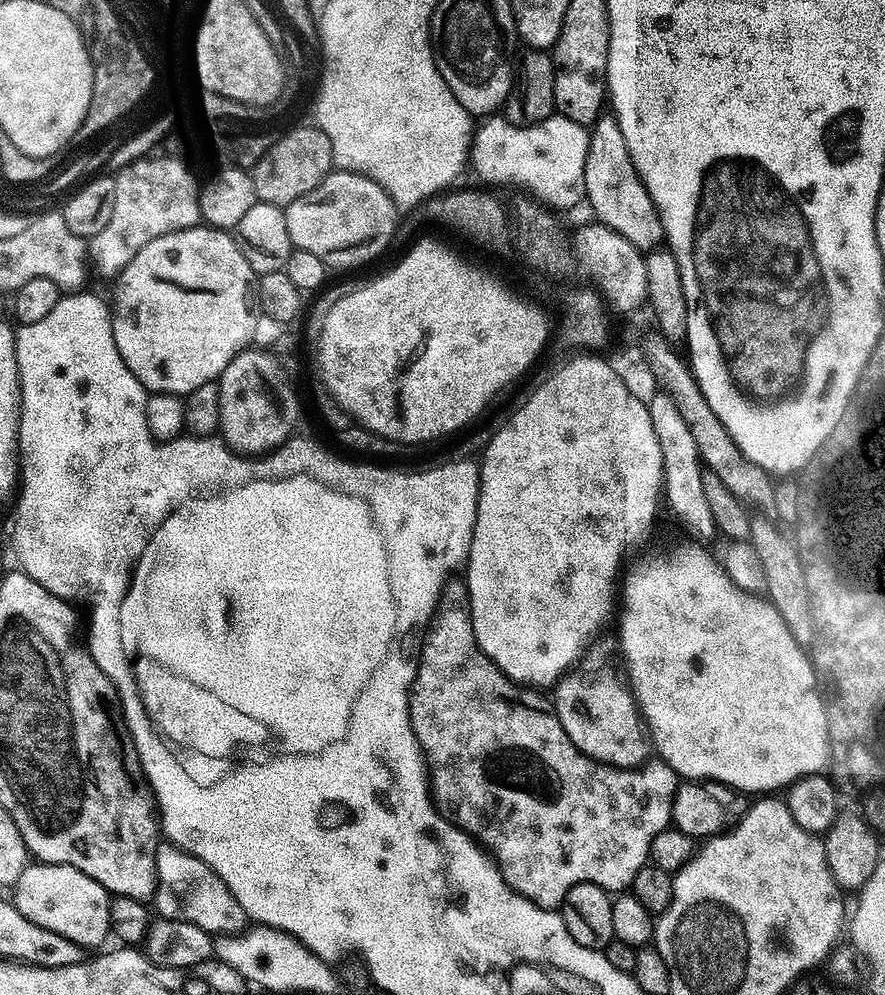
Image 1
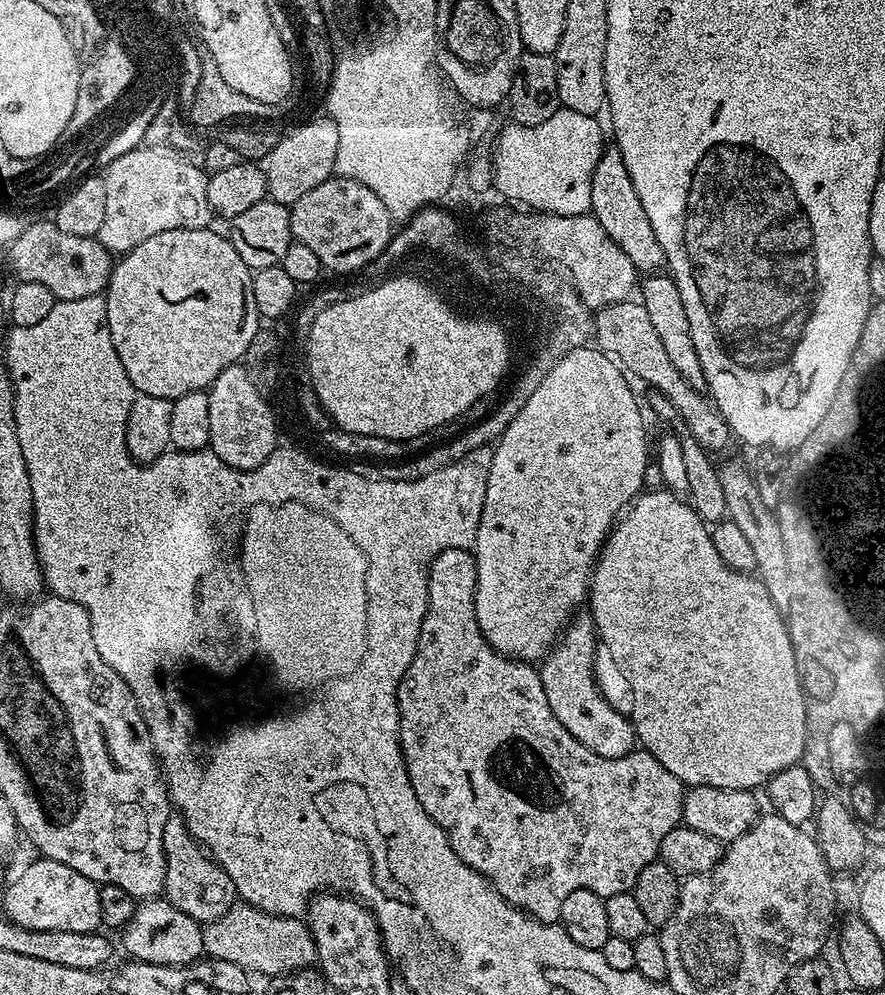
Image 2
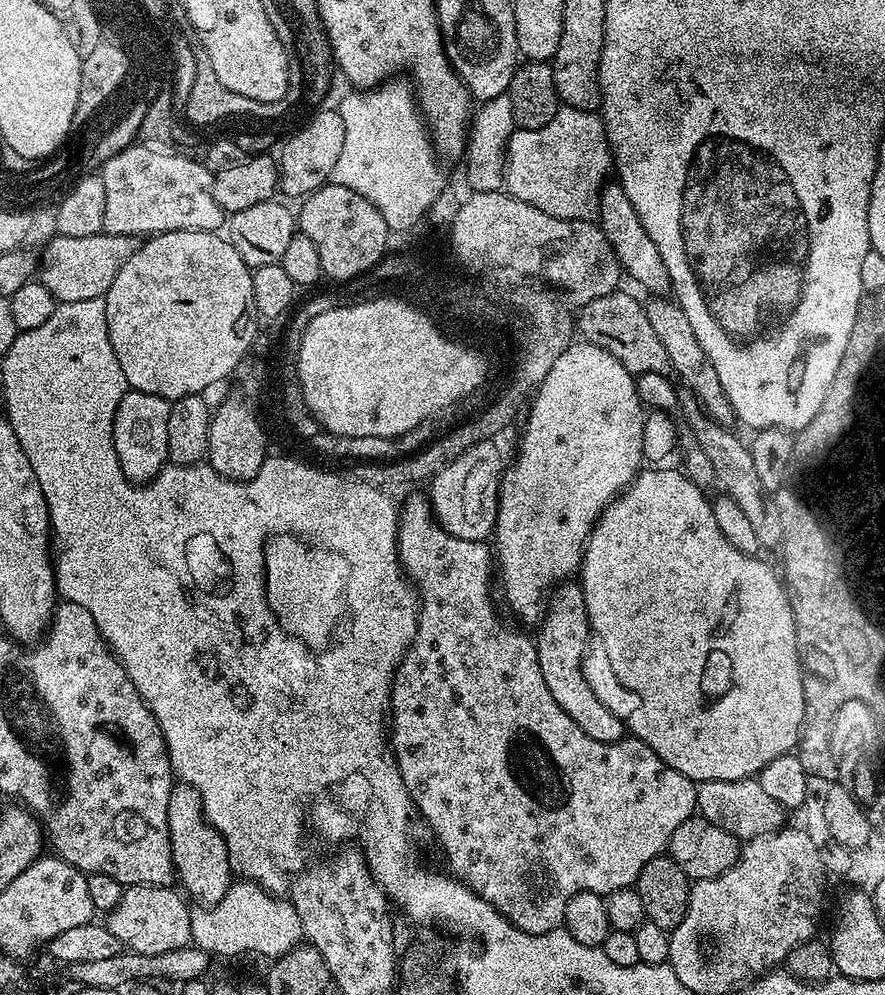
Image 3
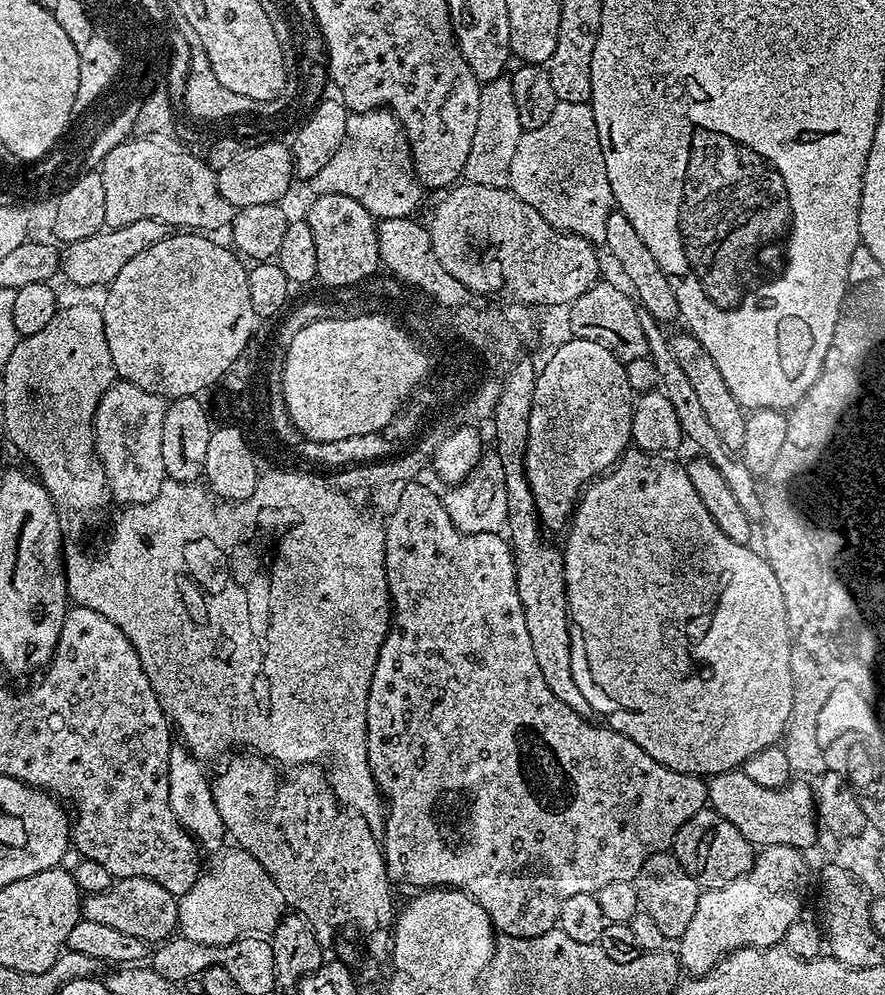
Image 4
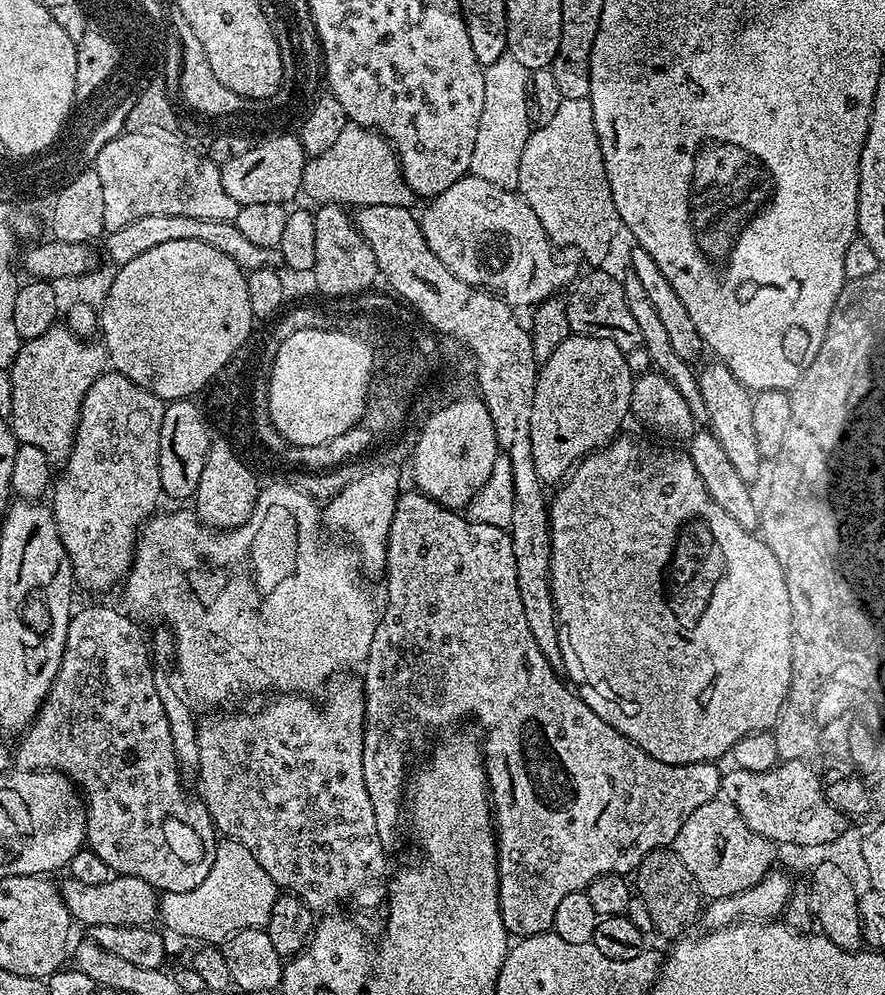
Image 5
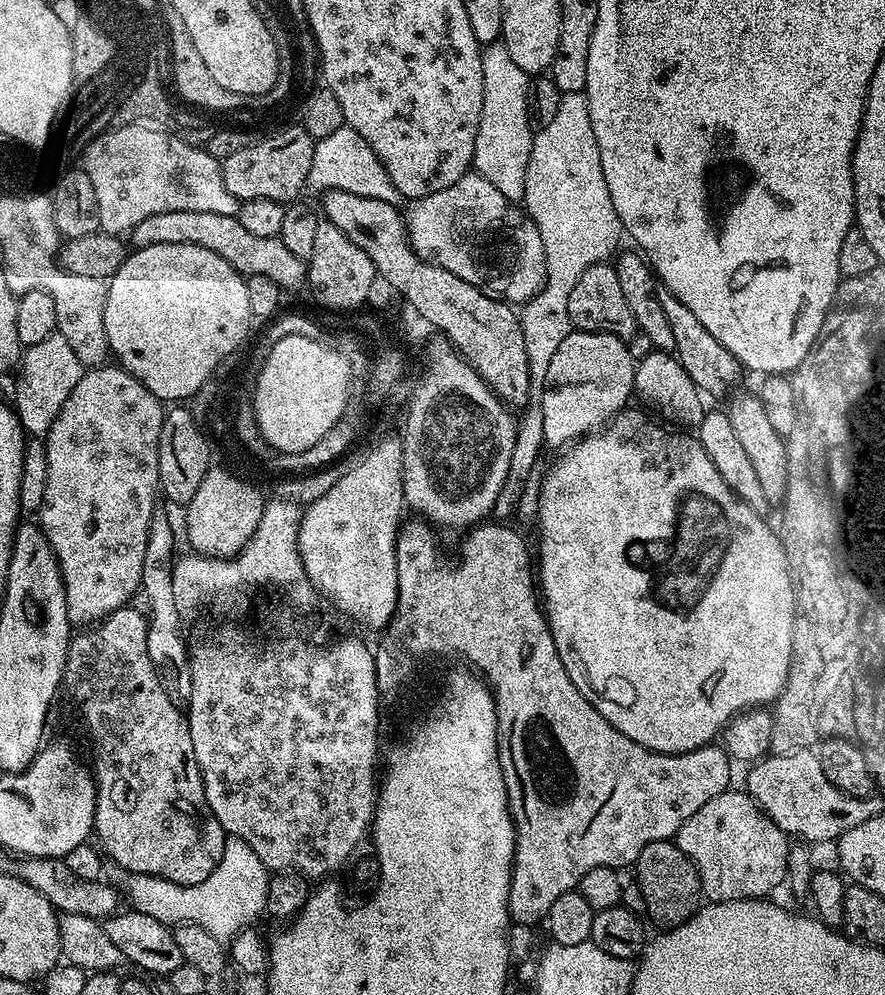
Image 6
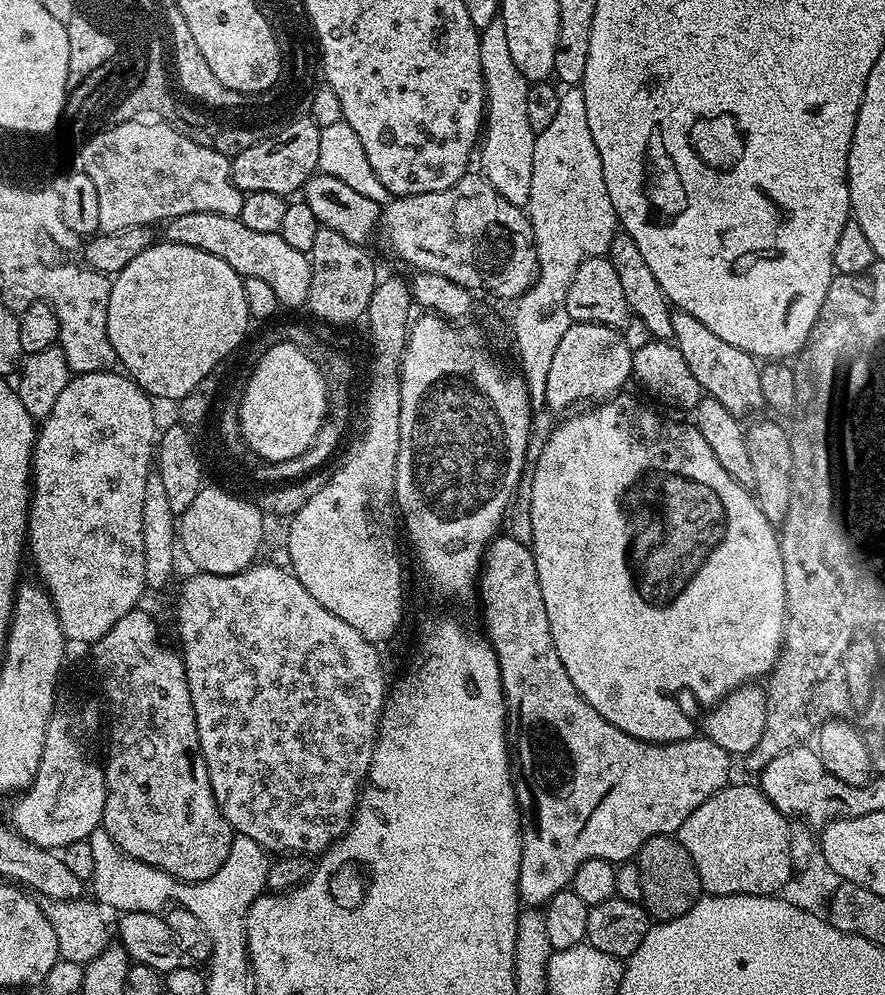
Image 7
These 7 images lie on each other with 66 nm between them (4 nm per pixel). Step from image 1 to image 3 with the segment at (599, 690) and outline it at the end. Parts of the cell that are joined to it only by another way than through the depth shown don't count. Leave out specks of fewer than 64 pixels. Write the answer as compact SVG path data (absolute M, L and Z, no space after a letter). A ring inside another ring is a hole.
M564 582L547 597L547 600L538 624L540 633L535 633L534 636L538 666L542 666L546 690L554 694L554 702L558 702L558 706L562 706L562 710L566 710L566 714L570 714L570 718L574 718L574 722L578 722L578 726L582 726L582 730L590 734L590 738L598 742L625 739L625 721L621 717L619 720L600 701L599 694L592 689L592 684L584 673L584 651L588 648L588 636L590 640L590 625L583 590L580 589L579 583Z

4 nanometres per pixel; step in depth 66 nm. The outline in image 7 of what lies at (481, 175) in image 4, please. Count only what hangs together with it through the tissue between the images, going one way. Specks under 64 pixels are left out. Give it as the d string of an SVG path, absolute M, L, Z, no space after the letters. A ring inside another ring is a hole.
M497 16L494 22L490 23L488 27L484 28L481 31L480 35L480 48L479 48L479 60L480 65L482 66L483 76L484 76L484 87L485 87L485 123L482 130L482 139L480 142L480 147L478 150L478 164L480 160L480 164L482 168L480 168L481 175L484 175L485 178L490 182L492 186L504 198L506 198L512 205L518 205L520 207L525 207L529 200L530 196L530 187L531 187L531 175L533 173L533 154L534 154L534 142L535 142L535 132L533 128L530 126L530 122L527 121L527 95L529 94L528 86L529 81L525 78L520 70L518 70L518 66L514 63L514 58L510 55L510 46L507 45L507 37L506 37L506 26L505 23Z

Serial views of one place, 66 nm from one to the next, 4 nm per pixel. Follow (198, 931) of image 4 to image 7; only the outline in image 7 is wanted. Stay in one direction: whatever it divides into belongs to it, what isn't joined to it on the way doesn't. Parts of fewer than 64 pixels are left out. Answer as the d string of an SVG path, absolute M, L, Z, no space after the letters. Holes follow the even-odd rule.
M102 826L92 831L87 841L94 859L90 890L91 893L93 890L93 897L98 904L116 908L121 913L160 914L171 906L190 910L202 923L212 943L211 959L224 960L228 952L236 952L235 979L247 979L250 961L244 936L244 920L250 905L263 895L267 887L271 864L268 853L258 846L258 842L246 835L235 835L226 862L214 875L199 881L180 881L161 868L130 858Z

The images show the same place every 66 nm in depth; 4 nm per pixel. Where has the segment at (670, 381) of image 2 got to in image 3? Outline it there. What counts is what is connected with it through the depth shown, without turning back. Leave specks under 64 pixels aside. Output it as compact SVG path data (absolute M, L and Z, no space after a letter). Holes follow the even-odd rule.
M617 290L606 294L602 298L594 298L579 309L574 316L574 328L580 332L585 341L605 348L614 358L626 366L626 370L633 374L656 371L667 373L670 365L666 358L666 350L662 350L662 342L658 342L658 334L650 326L650 318L646 318L644 304L636 301L625 290Z

